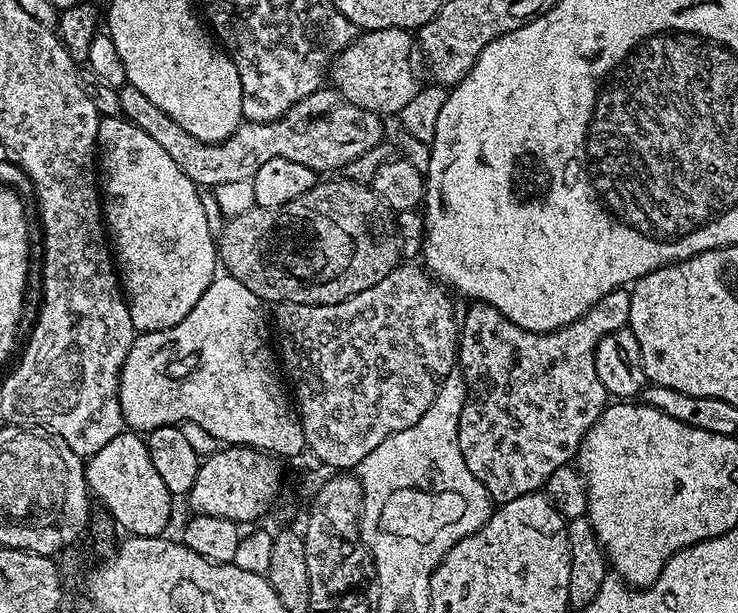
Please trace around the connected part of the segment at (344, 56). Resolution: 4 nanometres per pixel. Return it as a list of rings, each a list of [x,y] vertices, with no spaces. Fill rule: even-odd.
[[[373,28],[357,35],[337,54],[330,69],[330,84],[346,102],[376,112],[382,118],[395,117],[418,91],[412,69],[414,36],[406,28]]]

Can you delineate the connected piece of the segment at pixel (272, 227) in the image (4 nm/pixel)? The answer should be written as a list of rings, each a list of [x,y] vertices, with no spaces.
[[[336,178],[325,179],[328,180],[325,184],[317,182],[312,189],[307,190],[301,197],[294,198],[293,201],[286,202],[285,205],[274,206],[273,208],[255,207],[246,210],[246,214],[231,217],[225,223],[228,225],[221,232],[218,232],[218,260],[223,271],[238,282],[242,282],[242,286],[246,286],[246,290],[253,292],[258,299],[271,302],[273,305],[282,304],[285,301],[289,304],[337,304],[343,300],[348,300],[362,290],[370,290],[370,286],[382,282],[382,278],[386,278],[386,274],[390,274],[395,270],[402,260],[400,243],[396,237],[394,213],[391,208],[387,208],[377,198],[376,193],[372,191],[367,183],[355,184],[352,180],[332,179]]]

